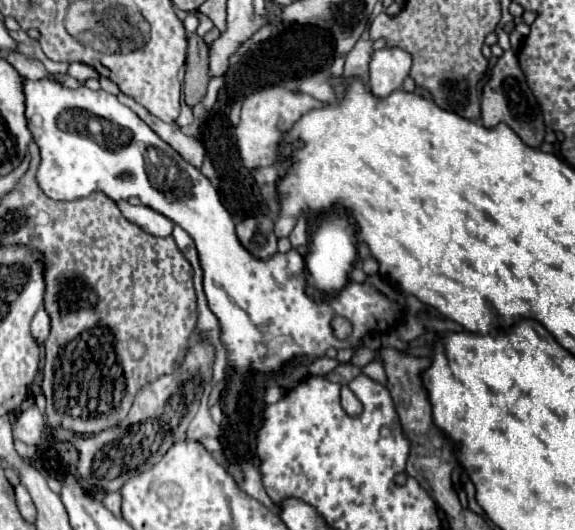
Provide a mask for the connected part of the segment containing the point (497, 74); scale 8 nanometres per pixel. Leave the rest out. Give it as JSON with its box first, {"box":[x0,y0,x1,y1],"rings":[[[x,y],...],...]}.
{"box":[481,50,545,148],"rings":[[[507,50],[491,68],[489,80],[485,82],[483,94],[481,94],[481,120],[483,120],[483,126],[495,126],[499,122],[505,122],[525,144],[533,148],[539,148],[545,138],[543,112],[533,96],[533,90],[527,84],[527,78],[519,66],[519,60],[515,64],[515,50]]]}

